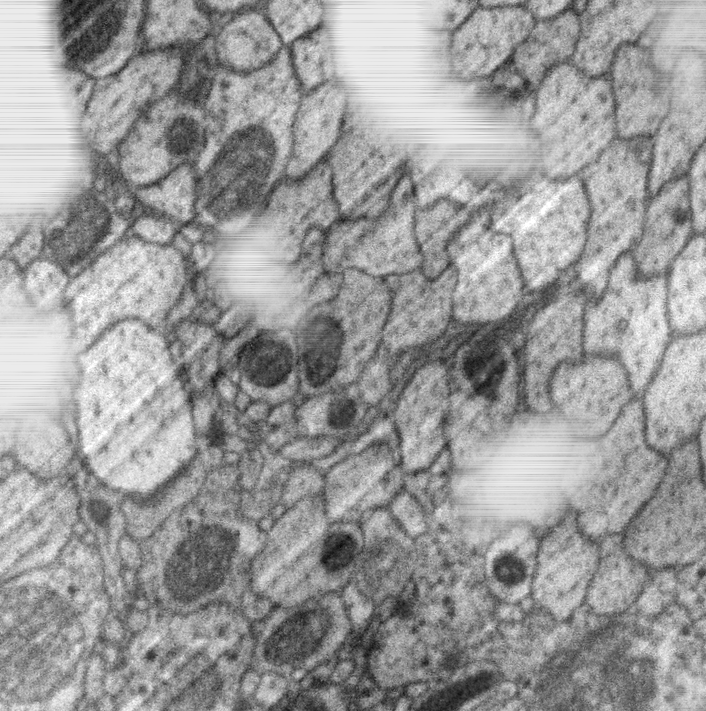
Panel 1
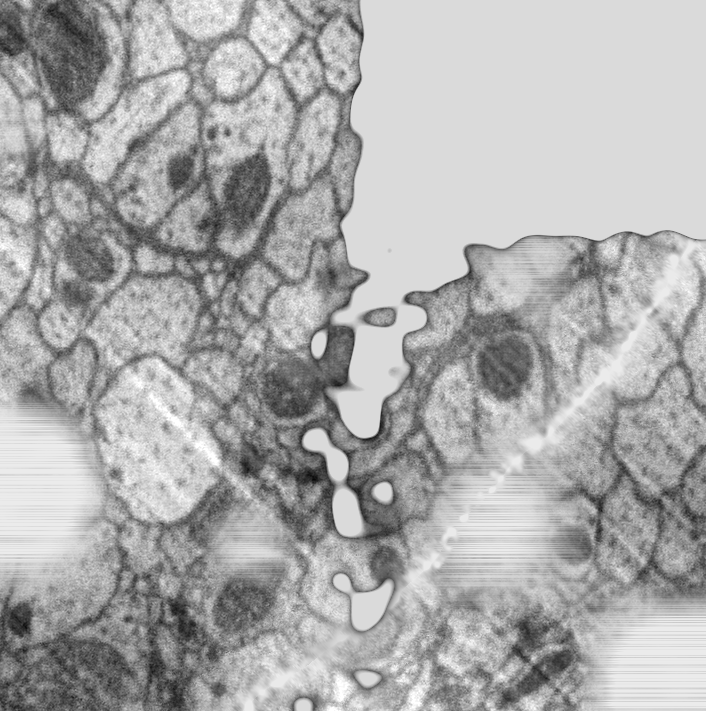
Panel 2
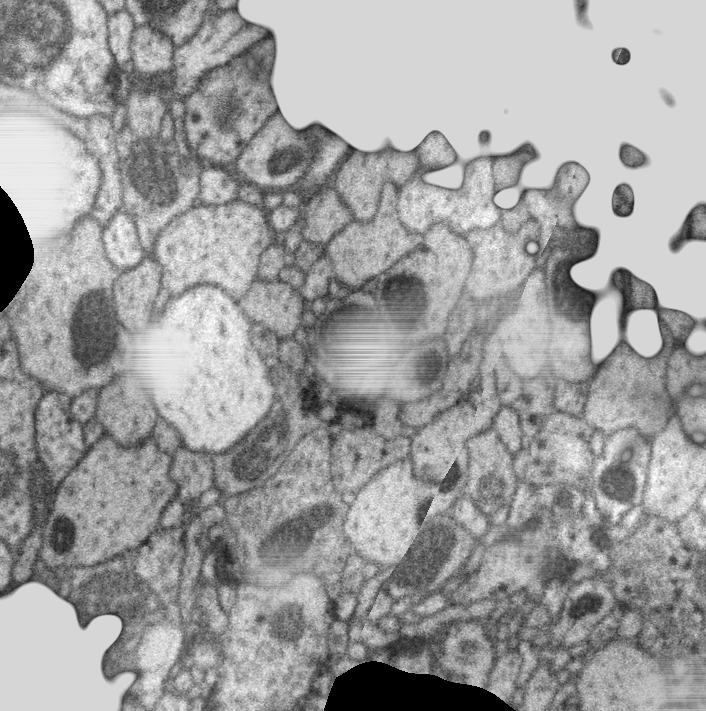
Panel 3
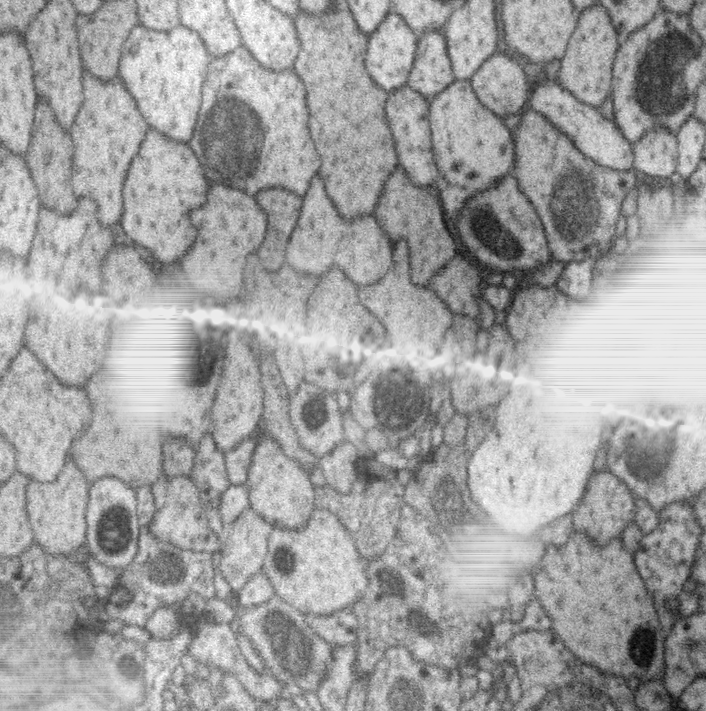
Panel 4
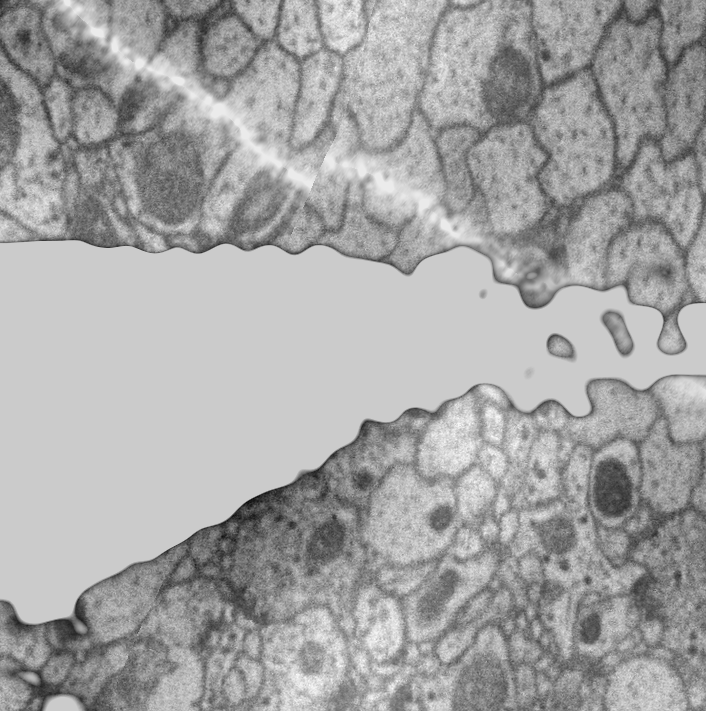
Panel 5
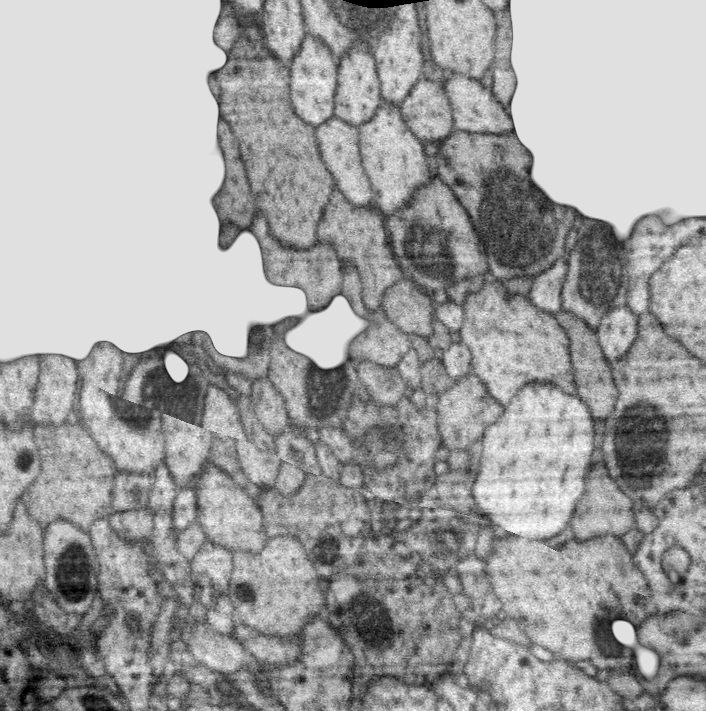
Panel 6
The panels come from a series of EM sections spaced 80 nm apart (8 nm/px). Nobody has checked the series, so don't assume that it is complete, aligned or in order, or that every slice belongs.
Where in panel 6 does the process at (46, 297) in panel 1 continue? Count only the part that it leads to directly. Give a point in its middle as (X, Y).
(616, 331)

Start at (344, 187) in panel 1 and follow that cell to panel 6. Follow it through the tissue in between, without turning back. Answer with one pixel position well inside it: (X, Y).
(290, 186)

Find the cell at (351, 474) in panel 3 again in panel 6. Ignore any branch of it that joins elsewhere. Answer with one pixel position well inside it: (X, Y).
(314, 516)

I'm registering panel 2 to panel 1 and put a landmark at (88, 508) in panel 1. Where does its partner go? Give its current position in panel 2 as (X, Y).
(128, 556)

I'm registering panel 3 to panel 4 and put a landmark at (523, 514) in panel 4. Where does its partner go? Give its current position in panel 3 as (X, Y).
(204, 420)

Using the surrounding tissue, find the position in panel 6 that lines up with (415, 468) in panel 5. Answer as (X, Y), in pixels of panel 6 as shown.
(270, 547)

